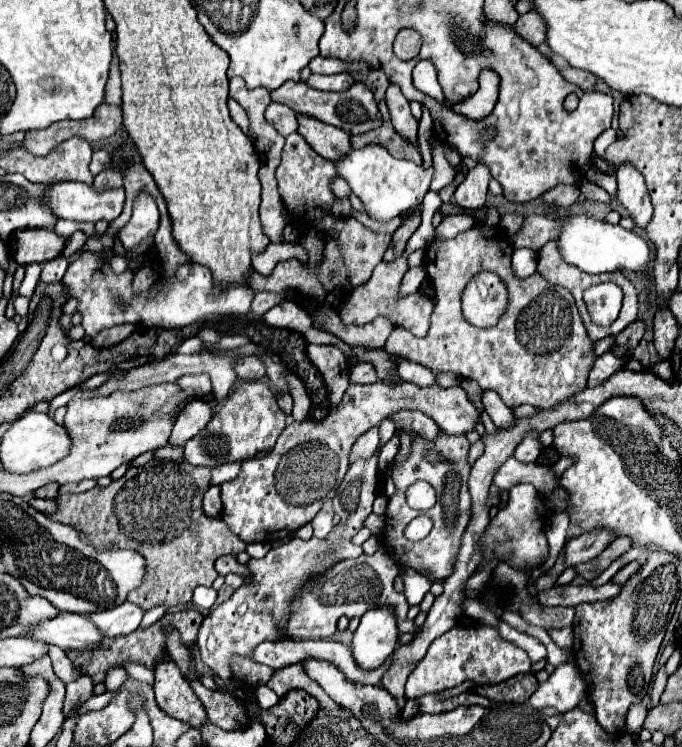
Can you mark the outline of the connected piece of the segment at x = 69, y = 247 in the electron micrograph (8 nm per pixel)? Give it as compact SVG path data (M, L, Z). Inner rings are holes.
M82 231L75 232L71 237L67 239L65 248L61 256L69 258L82 248L87 239L88 236L85 235L85 233L83 233Z

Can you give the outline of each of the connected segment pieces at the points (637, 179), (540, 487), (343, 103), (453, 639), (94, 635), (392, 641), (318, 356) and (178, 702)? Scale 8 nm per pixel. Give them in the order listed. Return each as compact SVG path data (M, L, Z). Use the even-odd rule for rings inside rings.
M621 165L617 171L617 199L629 211L635 227L646 227L653 215L653 207L643 175L629 165Z
M509 457L493 475L493 485L501 491L509 491L517 483L531 483L541 493L553 491L557 485L549 467L539 463L519 463L515 457Z
M287 81L281 85L281 89L271 91L271 101L285 103L287 107L291 107L297 113L311 115L311 117L321 119L329 125L337 125L339 129L347 131L349 135L361 135L361 133L367 133L367 131L383 125L383 119L381 119L381 113L377 109L377 101L373 97L373 91L367 89L363 83L355 83L353 87L349 87L347 91L341 91L341 93L321 93L317 89L305 87L303 81L299 81L299 83Z
M455 625L445 635L437 637L427 655L415 667L415 671L407 679L405 697L417 699L425 693L439 693L451 687L457 687L465 681L473 681L477 685L495 685L515 675L525 675L531 669L531 661L527 653L511 641L505 641L497 629L485 625Z
M59 611L59 615L53 619L43 619L31 631L27 631L25 637L47 645L57 645L61 649L97 647L97 643L103 639L103 635L85 615L67 611Z
M387 607L371 609L361 617L361 623L353 635L351 653L355 663L363 671L381 667L395 651L399 631L393 611Z
M307 345L306 355L327 385L329 403L337 407L349 387L349 363L335 345Z
M169 657L159 659L155 667L155 697L159 707L175 719L181 719L195 729L199 729L205 721L205 709L199 703L197 695L189 687L187 679L181 675L177 663Z

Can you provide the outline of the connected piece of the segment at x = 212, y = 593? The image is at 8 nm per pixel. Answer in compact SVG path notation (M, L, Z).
M197 587L195 589L195 595L193 595L193 605L197 609L211 609L215 605L215 599L217 599L217 591L211 587Z

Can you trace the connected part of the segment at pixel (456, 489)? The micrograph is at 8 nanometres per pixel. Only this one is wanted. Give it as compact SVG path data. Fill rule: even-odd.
M443 433L439 441L425 441L423 437L413 439L413 451L411 457L403 463L393 465L393 483L395 483L395 495L389 497L387 511L385 511L385 531L381 537L381 545L389 551L393 561L399 567L409 567L421 575L431 573L433 579L447 579L453 573L453 565L457 559L457 551L461 547L461 535L465 533L465 527L469 525L471 515L471 495L467 489L467 477L469 477L469 463L467 463L467 451L469 441L465 435L447 435ZM437 451L443 459L451 463L429 463L425 453ZM415 481L427 481L435 493L437 493L437 505L433 505L431 511L415 511L405 503L405 491ZM417 515L427 515L433 519L433 531L423 541L409 541L403 535L403 529L411 519Z

